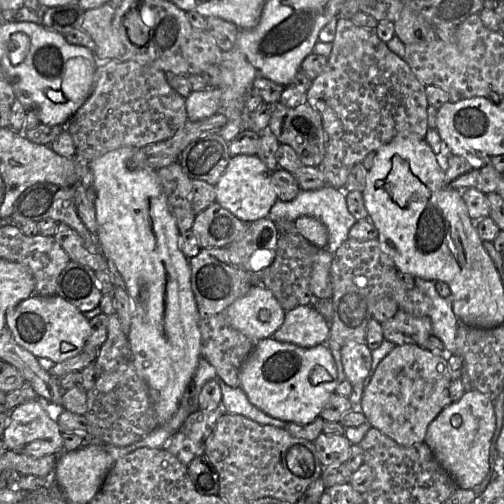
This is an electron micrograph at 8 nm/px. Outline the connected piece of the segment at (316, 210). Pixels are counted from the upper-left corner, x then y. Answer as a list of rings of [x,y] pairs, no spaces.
[[[329,185],[317,190],[300,190],[298,195],[291,201],[278,200],[270,209],[268,218],[277,223],[278,221],[294,221],[299,217],[309,216],[321,221],[328,231],[328,243],[324,249],[334,252],[349,237],[351,227],[357,222],[356,218],[349,212],[346,202],[346,191]]]

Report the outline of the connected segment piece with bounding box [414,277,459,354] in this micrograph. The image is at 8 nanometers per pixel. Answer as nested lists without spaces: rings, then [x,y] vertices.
[[[415,277],[415,286],[421,291],[429,304],[429,317],[432,334],[438,337],[445,353],[455,354],[455,339],[459,320],[453,312],[450,297],[442,297],[435,288],[435,281]]]

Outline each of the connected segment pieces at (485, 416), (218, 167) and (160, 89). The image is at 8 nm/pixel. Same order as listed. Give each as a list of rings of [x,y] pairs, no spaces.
[[[470,389],[460,399],[447,405],[429,424],[423,442],[429,446],[435,459],[450,475],[457,488],[473,489],[492,471],[495,427],[496,415],[491,398],[480,391]]]
[[[209,134],[192,141],[177,162],[192,180],[216,185],[230,161],[228,142],[219,134]]]
[[[103,60],[97,65],[91,95],[65,128],[73,139],[76,156],[91,162],[121,147],[143,148],[148,144],[168,140],[184,127],[187,121],[186,100],[171,88],[165,72],[134,61]]]

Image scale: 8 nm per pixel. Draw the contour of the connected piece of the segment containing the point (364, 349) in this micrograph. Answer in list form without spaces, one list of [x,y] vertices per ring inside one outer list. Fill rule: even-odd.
[[[351,341],[341,348],[345,375],[351,384],[364,382],[371,375],[372,350],[366,343]]]

